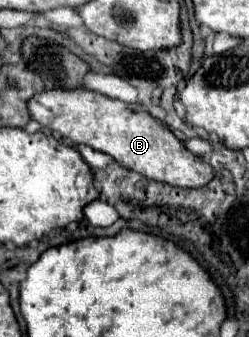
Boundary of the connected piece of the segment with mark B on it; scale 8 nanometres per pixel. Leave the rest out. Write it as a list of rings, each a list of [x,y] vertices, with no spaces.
[[[52,89],[32,97],[32,101],[28,101],[28,111],[30,117],[44,129],[60,133],[64,139],[70,139],[72,145],[84,143],[102,151],[122,167],[132,169],[146,179],[170,183],[174,187],[202,187],[214,177],[212,167],[192,155],[170,129],[166,129],[150,113],[124,101],[108,99],[88,89]]]

